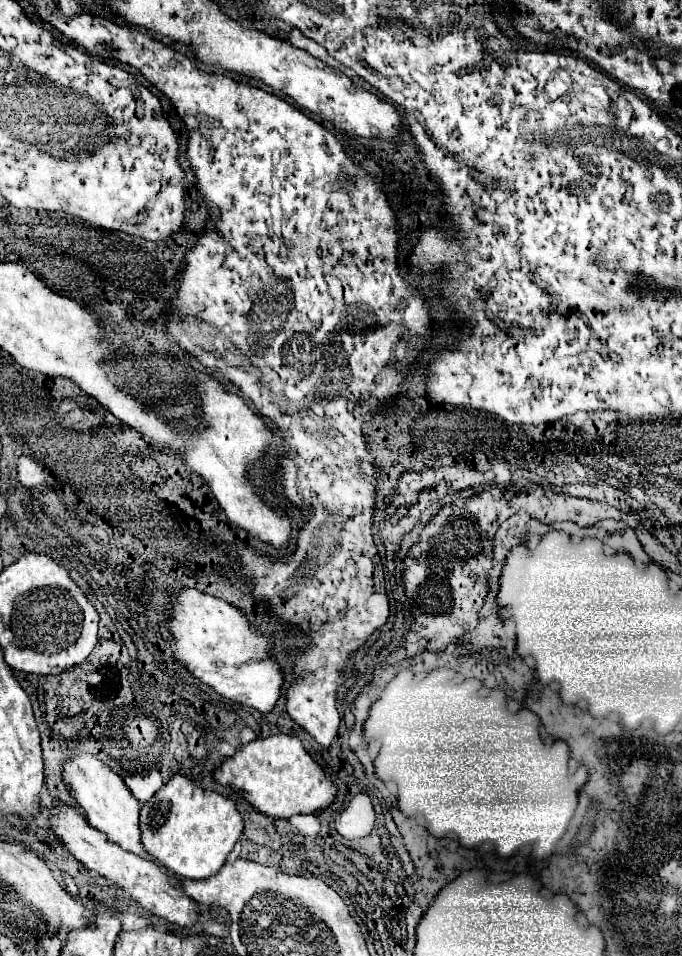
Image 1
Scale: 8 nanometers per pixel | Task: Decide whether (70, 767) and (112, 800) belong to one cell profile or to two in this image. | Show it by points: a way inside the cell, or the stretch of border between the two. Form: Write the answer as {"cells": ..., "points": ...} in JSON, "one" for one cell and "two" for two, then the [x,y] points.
{"cells":"one","points":[[92,786]]}

